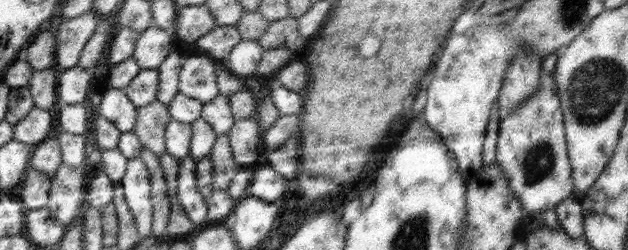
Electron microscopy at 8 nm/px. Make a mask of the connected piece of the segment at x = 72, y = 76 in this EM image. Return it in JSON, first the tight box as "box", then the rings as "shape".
{"box":[57,66,93,104],"shape":[[[76,66],[62,70],[57,82],[57,97],[60,104],[80,104],[88,97],[88,84],[93,73]]]}

